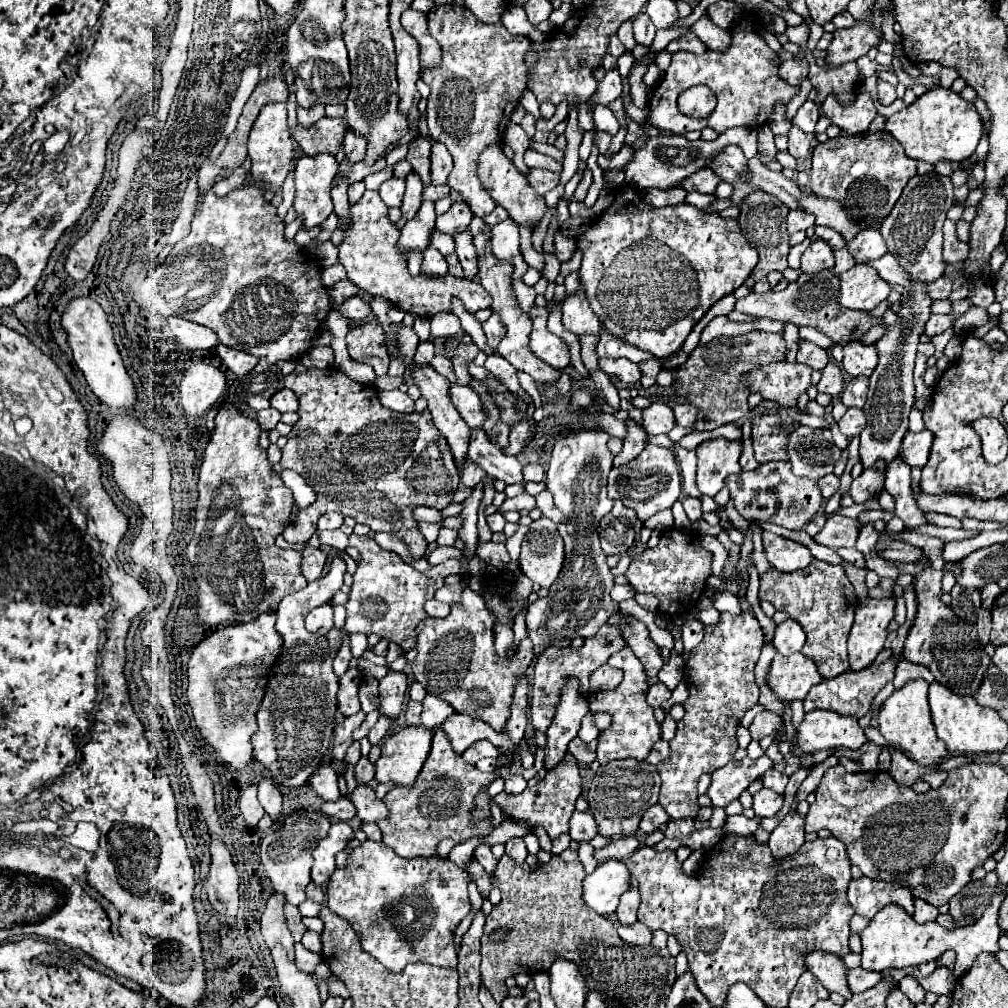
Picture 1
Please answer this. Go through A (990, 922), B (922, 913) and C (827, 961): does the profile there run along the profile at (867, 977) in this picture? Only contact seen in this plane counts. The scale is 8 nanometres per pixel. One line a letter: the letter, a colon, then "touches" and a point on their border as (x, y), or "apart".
A: touches (870, 969)
B: apart
C: touches (847, 982)

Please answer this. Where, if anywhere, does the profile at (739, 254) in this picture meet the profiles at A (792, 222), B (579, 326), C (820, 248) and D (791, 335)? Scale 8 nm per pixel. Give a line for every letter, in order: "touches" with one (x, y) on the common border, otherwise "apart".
A: apart
B: touches (591, 306)
C: apart
D: apart

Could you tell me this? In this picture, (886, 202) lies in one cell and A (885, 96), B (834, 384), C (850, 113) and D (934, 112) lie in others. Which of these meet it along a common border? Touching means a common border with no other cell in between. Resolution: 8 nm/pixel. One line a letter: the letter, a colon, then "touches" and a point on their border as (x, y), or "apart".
A: apart
B: apart
C: touches (857, 132)
D: touches (901, 145)

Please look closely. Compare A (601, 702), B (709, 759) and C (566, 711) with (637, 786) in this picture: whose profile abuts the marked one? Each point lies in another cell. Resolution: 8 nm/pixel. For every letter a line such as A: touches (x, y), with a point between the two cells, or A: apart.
A: touches (649, 763)
B: touches (660, 783)
C: apart

